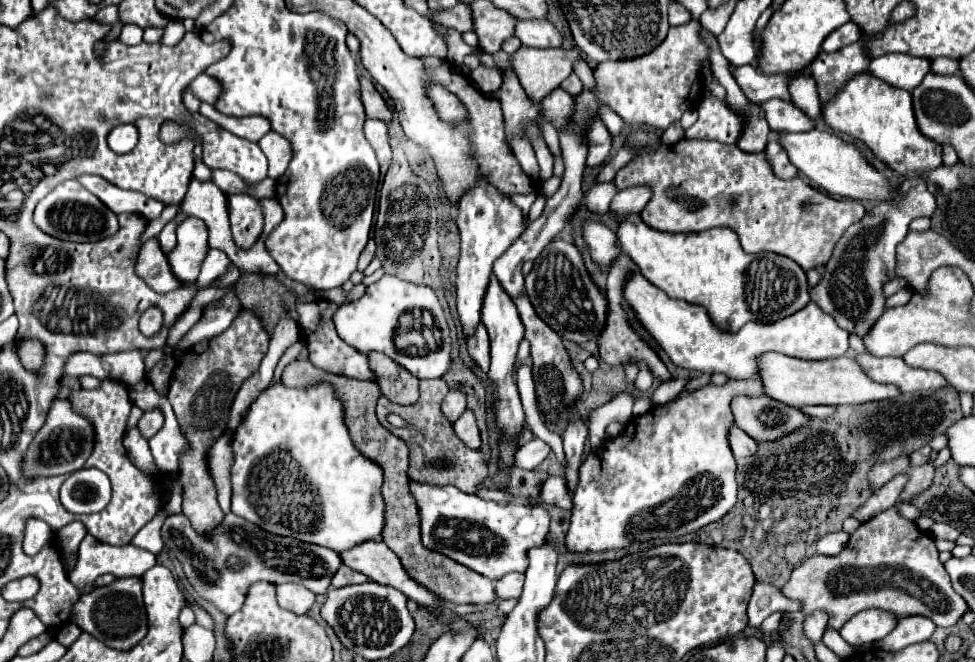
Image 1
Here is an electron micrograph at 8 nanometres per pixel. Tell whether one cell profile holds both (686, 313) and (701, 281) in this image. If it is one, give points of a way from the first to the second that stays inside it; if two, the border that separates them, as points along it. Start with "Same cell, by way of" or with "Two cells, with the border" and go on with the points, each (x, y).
Two cells, with the border (644, 275), (654, 286), (658, 286), (670, 298), (682, 299), (690, 304), (703, 306), (708, 313), (709, 319), (721, 331), (736, 333), (739, 330)

